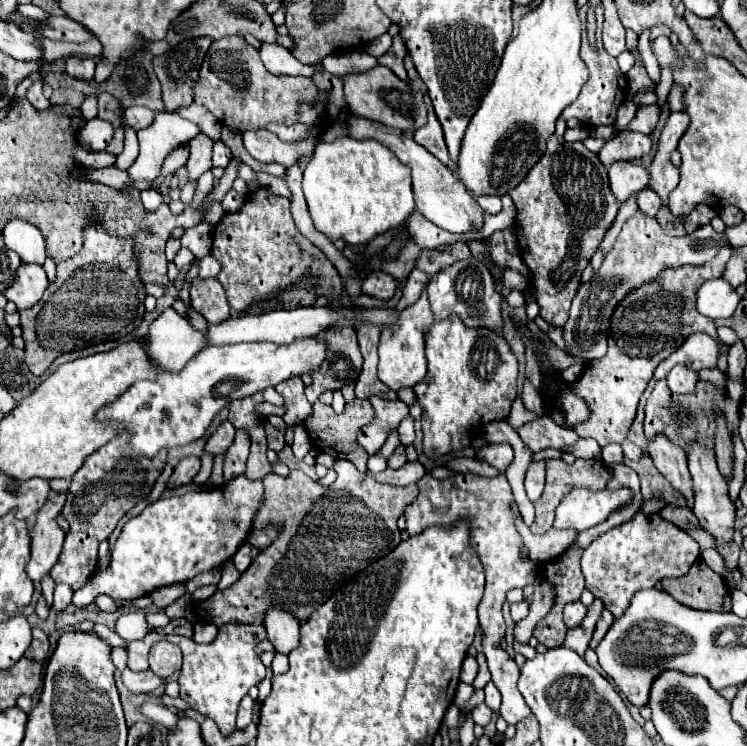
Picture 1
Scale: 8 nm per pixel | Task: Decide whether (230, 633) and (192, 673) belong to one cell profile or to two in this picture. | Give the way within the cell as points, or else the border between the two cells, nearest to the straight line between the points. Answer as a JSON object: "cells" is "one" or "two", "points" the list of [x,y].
{"cells":"one","points":[[227,673],[214,672]]}

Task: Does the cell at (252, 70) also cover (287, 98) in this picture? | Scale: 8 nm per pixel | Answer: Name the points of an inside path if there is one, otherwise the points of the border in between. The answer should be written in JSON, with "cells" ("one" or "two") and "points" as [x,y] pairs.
{"cells":"one","points":[[286,95]]}

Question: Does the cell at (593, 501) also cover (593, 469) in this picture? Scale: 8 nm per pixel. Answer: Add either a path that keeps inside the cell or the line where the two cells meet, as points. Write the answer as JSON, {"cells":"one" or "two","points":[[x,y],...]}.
{"cells":"two","points":[[552,527],[557,506],[566,496],[566,493],[569,493],[574,487],[586,488],[592,491],[607,489]]}

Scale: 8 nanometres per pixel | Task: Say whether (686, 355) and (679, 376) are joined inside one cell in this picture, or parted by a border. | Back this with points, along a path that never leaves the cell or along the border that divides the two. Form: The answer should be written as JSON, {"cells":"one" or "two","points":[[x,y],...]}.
{"cells":"two","points":[[665,379],[667,377],[667,374],[669,374],[669,372],[676,365],[685,365],[686,367],[691,367],[694,371],[697,371],[698,373]]}

